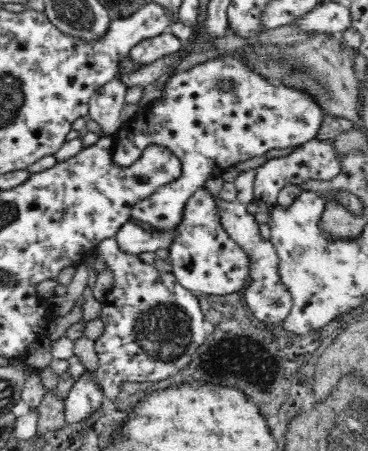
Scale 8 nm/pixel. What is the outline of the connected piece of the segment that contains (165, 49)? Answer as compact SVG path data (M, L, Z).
M167 31L158 36L142 40L140 44L130 50L128 57L136 64L147 65L180 50L181 44L180 39L172 32Z

